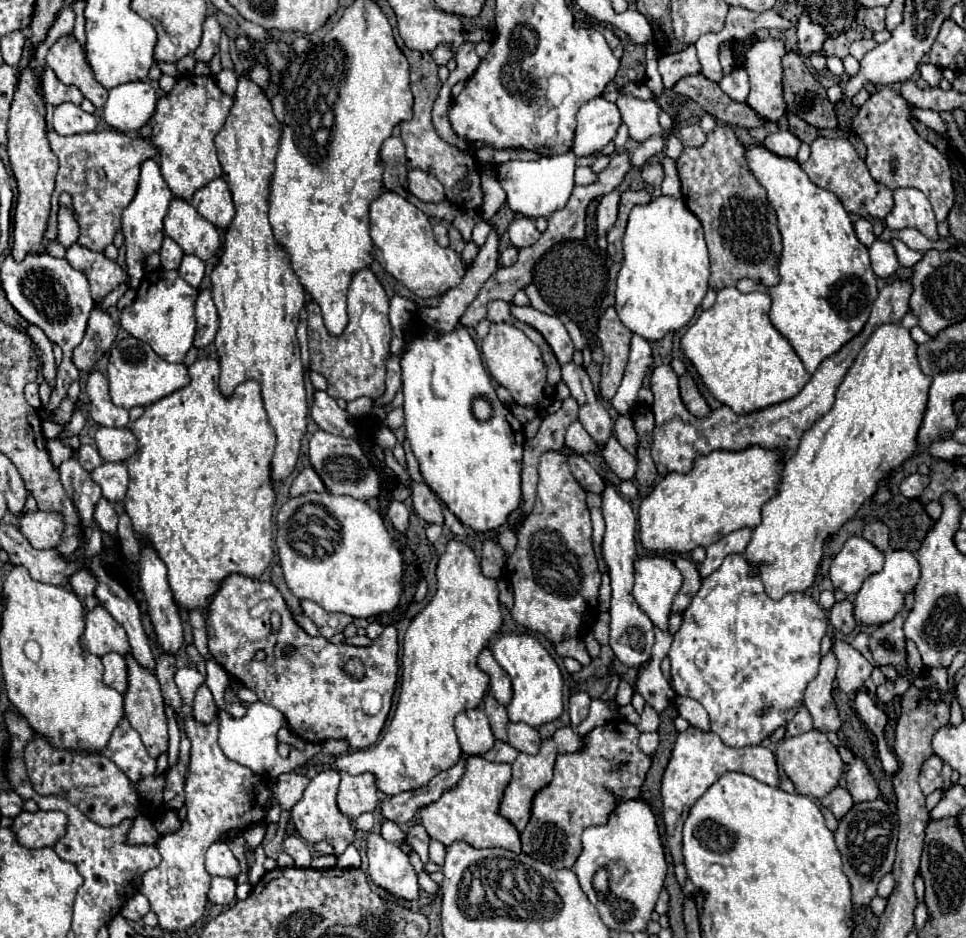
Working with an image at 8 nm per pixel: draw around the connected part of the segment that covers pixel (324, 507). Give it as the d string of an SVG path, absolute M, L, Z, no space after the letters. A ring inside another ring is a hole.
M309 492L289 498L277 514L275 542L287 588L299 600L311 600L323 606L327 612L341 612L353 618L369 618L391 612L399 604L403 560L381 516L367 502L353 496L335 496L331 492Z

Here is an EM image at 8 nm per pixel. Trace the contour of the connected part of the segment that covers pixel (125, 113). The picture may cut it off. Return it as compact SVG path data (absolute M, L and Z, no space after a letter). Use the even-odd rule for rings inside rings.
M127 82L109 90L109 98L103 108L103 118L109 126L121 132L135 132L153 116L157 94L151 84Z

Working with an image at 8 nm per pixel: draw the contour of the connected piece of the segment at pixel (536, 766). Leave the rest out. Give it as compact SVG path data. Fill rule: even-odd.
M563 726L549 740L545 740L541 744L537 754L533 754L533 756L531 754L519 754L517 760L511 764L513 766L513 776L511 776L511 782L507 784L505 792L503 792L503 798L501 798L501 804L499 804L499 814L503 818L507 818L521 832L527 826L527 820L531 816L531 802L533 802L535 792L539 792L543 786L547 786L553 778L553 764L555 764L557 754L575 752L575 750L581 750L581 746L583 746L581 736L577 736L569 726Z

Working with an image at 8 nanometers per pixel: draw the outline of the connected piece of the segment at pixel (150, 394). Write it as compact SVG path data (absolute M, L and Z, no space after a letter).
M133 336L121 340L119 344L115 344L111 348L107 378L109 378L109 390L111 390L113 404L119 408L125 408L125 410L129 410L133 406L149 406L149 404L169 396L171 392L187 386L187 382L189 382L185 364L171 364L171 362L159 358L147 342L137 340Z

